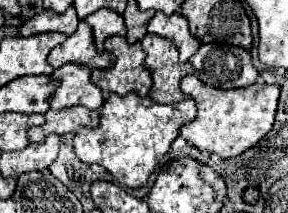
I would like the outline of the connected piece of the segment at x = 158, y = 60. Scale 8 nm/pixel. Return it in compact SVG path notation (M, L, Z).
M146 35L142 41L142 49L146 53L146 69L152 75L152 89L148 93L156 103L178 103L186 99L180 89L180 81L186 75L192 75L194 69L190 63L178 61L178 49L172 41L166 41L156 35Z

